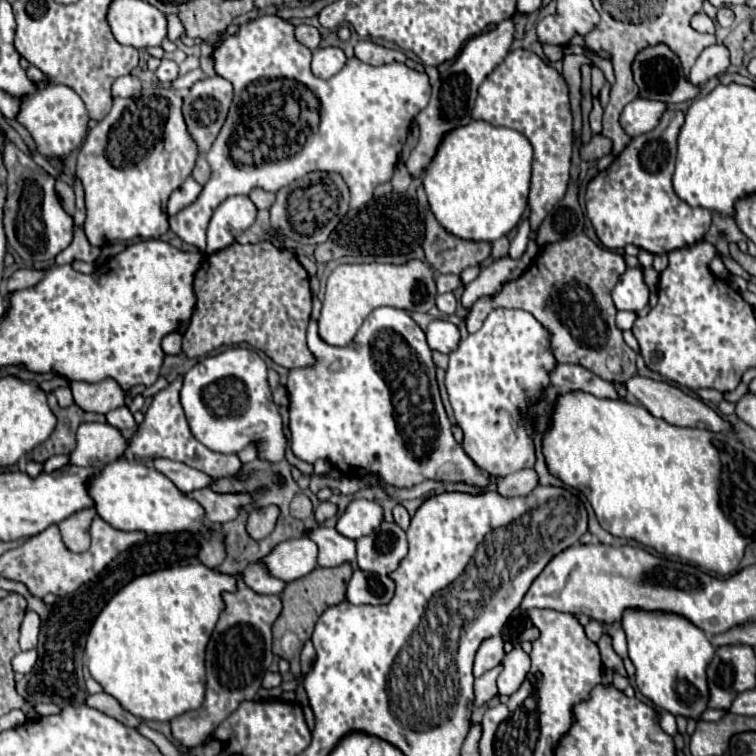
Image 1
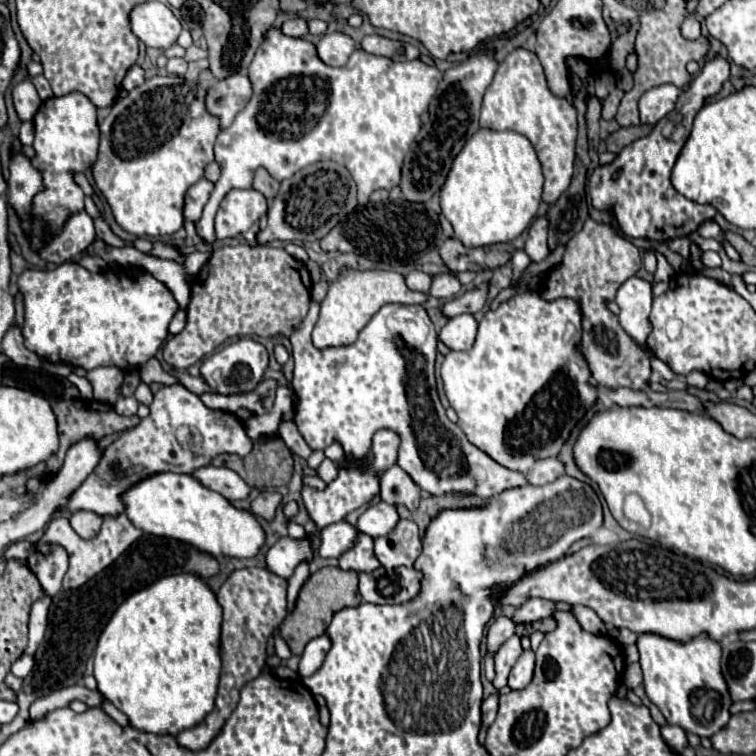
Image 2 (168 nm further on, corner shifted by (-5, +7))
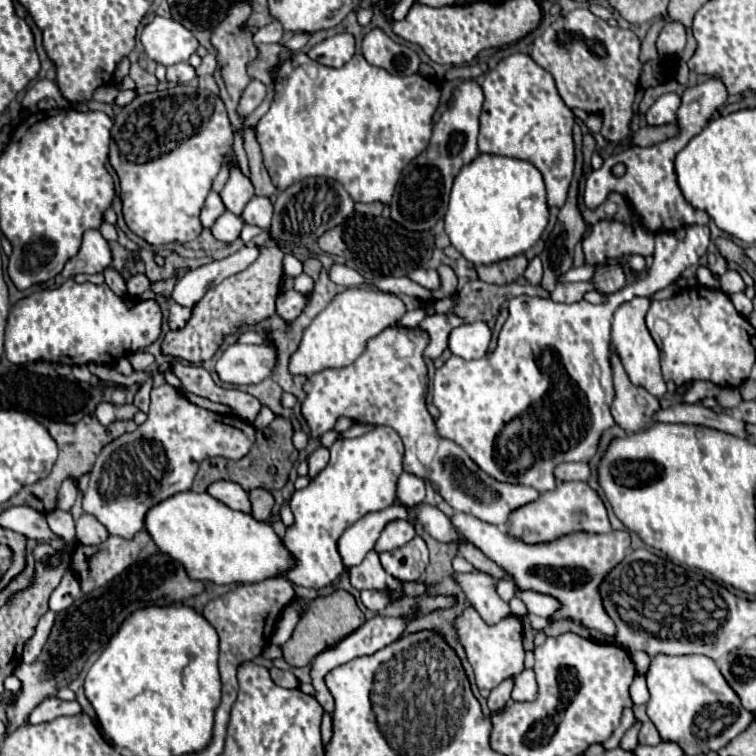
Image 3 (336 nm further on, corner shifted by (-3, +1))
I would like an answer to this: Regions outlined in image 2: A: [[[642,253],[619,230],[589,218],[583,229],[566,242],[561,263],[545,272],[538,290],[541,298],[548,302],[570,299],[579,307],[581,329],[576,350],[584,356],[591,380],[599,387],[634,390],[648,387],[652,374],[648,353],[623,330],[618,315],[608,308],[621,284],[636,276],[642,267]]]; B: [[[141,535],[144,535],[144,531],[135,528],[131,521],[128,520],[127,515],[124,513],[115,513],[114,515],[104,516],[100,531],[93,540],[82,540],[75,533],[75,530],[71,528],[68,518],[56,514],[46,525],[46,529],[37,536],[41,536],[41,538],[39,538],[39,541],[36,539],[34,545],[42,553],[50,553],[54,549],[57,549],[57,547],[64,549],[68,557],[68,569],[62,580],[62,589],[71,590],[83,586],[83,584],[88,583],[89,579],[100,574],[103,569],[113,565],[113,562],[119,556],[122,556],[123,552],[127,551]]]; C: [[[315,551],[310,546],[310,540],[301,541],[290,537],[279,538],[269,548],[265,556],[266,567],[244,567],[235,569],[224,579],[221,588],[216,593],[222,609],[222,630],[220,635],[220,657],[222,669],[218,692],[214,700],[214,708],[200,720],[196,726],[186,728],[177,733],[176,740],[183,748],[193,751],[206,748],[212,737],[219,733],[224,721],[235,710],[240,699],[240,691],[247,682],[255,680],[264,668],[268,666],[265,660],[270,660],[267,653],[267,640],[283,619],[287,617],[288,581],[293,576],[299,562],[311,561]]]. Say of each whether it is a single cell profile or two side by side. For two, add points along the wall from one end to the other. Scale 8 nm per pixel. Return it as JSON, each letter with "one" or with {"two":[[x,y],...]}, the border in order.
{"A":"one","B":"one","C":{"two":[[265,569],[277,575],[288,580]]}}

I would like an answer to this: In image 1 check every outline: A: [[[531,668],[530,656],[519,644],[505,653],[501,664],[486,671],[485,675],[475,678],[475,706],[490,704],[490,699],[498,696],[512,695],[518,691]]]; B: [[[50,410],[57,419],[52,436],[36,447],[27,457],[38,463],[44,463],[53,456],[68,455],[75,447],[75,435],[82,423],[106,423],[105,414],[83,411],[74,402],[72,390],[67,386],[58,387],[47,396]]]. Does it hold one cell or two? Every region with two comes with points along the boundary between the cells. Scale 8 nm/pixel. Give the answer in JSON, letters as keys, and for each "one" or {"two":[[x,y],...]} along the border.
{"A":{"two":[[501,663],[502,668],[496,677],[496,687],[499,695]]},"B":{"two":[[53,393],[56,401],[61,406],[65,407],[72,403],[74,404]]}}

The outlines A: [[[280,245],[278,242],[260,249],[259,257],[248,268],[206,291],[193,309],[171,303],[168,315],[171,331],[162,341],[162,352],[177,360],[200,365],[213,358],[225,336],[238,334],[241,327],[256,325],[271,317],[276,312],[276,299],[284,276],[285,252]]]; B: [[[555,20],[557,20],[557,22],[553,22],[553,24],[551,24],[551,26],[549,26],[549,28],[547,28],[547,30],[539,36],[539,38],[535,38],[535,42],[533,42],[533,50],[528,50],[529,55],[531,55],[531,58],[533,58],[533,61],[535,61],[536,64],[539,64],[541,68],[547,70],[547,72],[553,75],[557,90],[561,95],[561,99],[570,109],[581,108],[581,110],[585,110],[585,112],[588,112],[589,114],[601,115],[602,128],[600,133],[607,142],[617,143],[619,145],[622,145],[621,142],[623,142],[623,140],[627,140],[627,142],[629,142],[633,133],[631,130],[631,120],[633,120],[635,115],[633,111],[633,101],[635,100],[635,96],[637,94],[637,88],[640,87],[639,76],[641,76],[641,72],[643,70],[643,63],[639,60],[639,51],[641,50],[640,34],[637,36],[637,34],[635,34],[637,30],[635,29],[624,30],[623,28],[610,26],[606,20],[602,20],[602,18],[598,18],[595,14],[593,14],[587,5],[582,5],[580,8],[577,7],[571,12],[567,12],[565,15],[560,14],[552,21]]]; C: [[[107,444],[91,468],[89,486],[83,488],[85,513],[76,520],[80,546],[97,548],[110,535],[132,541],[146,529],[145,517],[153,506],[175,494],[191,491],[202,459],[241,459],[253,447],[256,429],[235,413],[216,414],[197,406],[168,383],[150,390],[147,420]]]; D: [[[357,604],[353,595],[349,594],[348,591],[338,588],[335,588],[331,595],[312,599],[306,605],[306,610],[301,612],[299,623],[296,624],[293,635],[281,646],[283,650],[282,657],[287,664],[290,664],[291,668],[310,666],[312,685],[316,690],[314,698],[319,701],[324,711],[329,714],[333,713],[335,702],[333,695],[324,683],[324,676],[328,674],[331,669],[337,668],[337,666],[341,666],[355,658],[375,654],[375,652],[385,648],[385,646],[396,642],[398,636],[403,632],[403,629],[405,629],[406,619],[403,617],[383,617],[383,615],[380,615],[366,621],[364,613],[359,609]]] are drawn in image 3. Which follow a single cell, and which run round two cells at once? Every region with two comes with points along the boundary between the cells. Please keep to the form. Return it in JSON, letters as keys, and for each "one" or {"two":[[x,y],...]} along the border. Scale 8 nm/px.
{"A":{"two":[[192,309],[191,315],[184,326],[171,331]]},"B":"one","C":{"two":[[85,513],[90,513],[106,529],[109,535]]},"D":{"two":[[366,621],[336,644],[321,651],[312,660],[310,665]]}}

